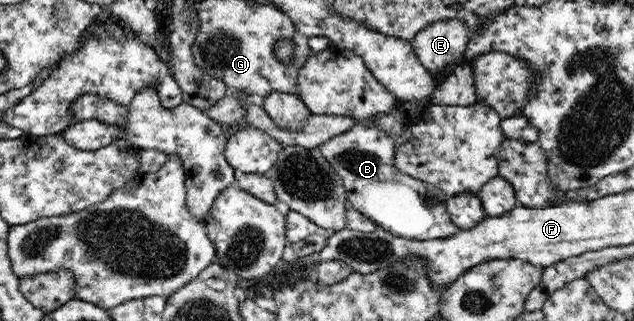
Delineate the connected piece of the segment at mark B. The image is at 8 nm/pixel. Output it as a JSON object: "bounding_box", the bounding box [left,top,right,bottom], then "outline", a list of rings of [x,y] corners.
{"bounding_box":[318,123,459,241],"outline":[[[356,123],[352,129],[329,139],[318,146],[320,153],[332,164],[336,173],[342,178],[347,200],[357,210],[377,223],[382,230],[394,234],[396,237],[424,241],[450,237],[458,233],[459,227],[450,219],[447,212],[447,196],[438,187],[401,173],[395,163],[395,141],[390,135],[371,127],[366,123]]]}

